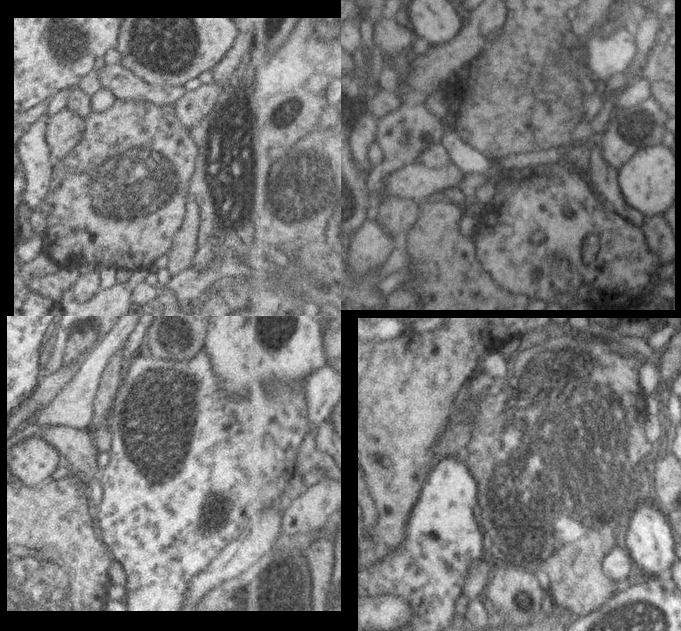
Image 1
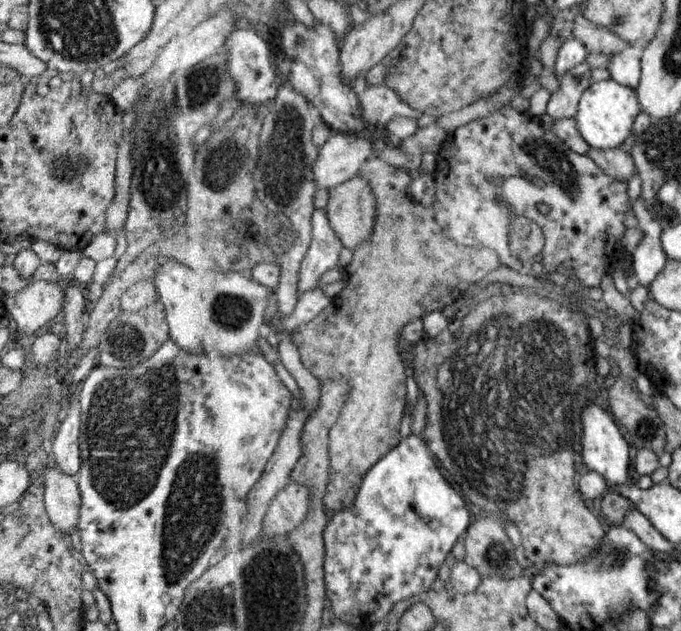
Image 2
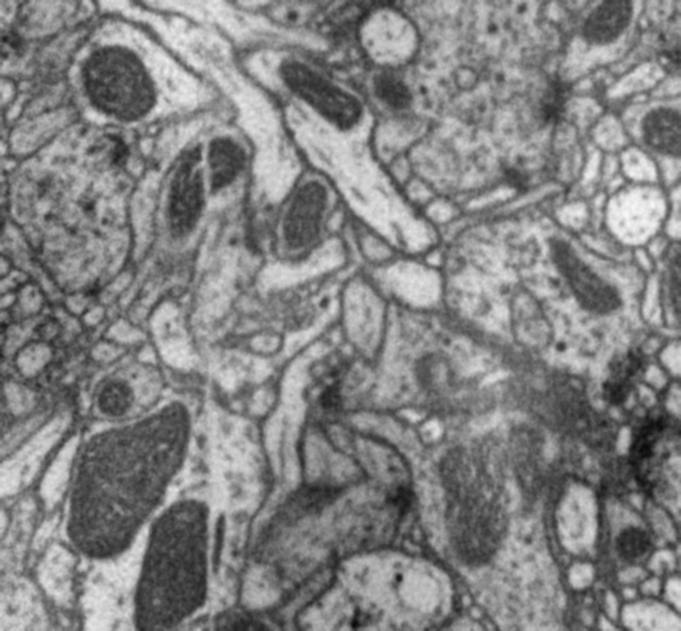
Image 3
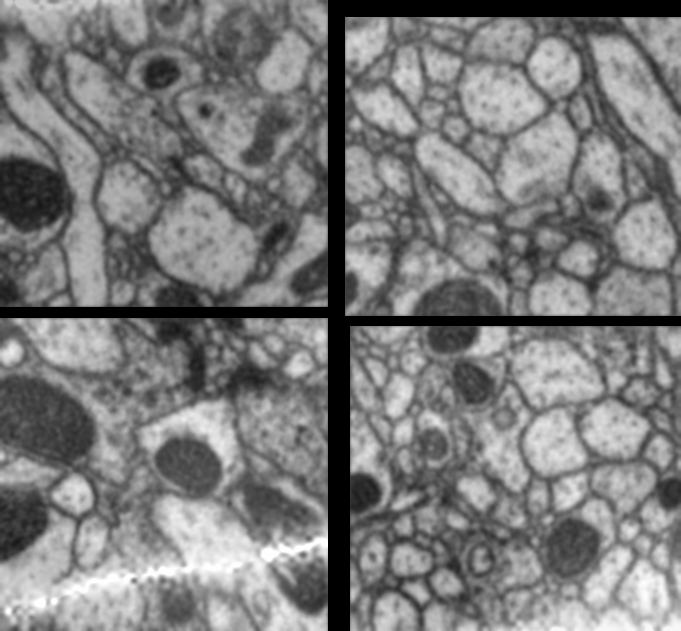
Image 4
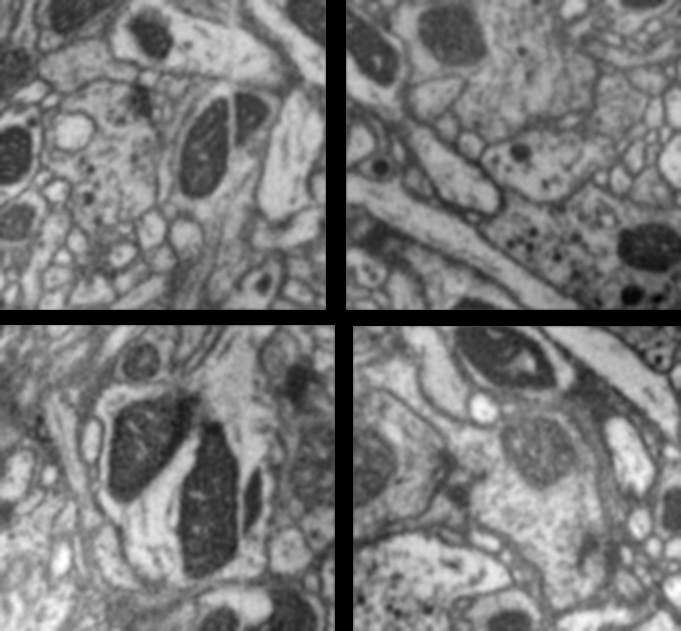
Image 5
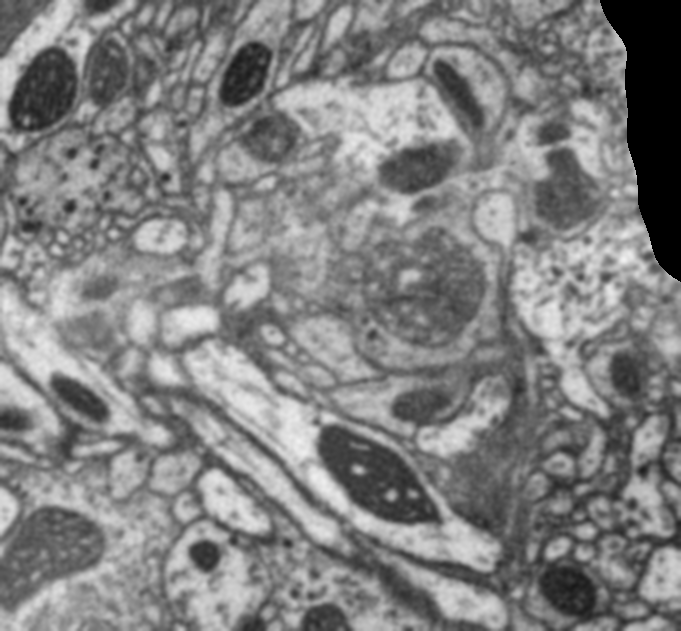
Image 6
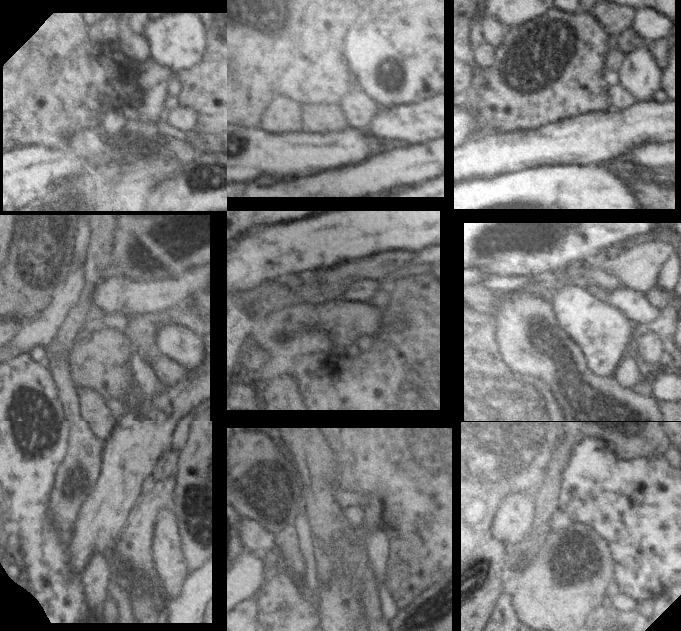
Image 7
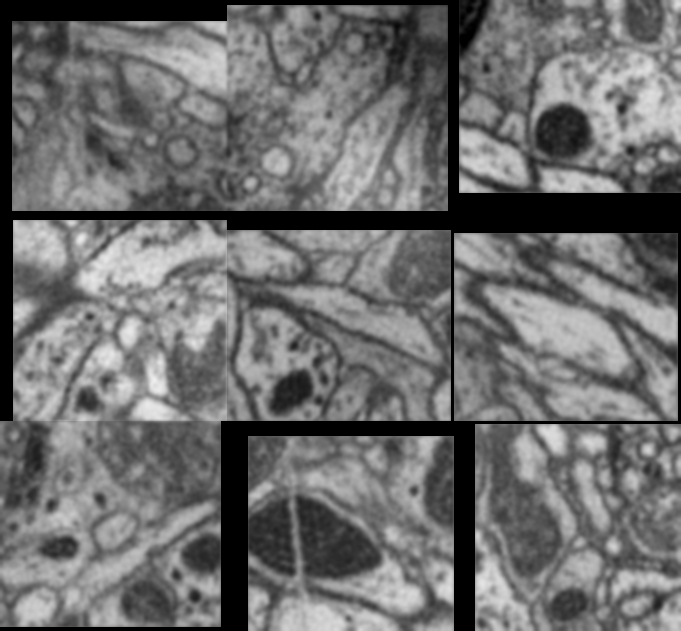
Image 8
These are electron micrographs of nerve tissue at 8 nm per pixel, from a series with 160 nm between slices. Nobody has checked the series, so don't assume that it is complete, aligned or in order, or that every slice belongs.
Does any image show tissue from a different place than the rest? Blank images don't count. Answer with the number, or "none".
4

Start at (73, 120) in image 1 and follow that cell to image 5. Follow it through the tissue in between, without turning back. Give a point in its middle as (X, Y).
(69, 68)

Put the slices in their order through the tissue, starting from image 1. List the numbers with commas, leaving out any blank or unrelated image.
1, 2, 3, 5, 6, 7, 8

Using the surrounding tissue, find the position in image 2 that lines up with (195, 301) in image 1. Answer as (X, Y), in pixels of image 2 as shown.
(136, 273)

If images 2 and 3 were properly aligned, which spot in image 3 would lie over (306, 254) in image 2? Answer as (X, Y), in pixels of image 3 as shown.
(313, 330)

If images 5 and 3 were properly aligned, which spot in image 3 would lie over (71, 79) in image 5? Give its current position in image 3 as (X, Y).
(45, 133)

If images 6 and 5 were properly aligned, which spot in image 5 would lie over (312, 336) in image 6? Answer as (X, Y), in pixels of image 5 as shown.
(358, 343)

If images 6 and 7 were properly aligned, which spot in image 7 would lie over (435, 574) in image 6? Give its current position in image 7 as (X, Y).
(604, 163)

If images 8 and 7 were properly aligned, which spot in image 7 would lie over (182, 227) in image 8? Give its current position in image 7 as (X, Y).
(142, 399)

